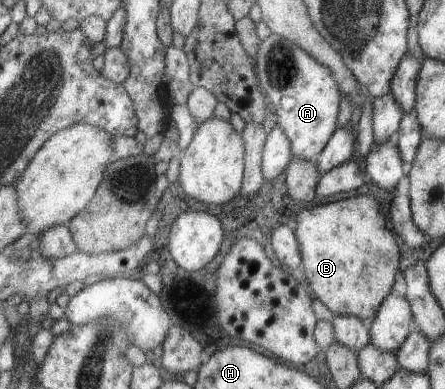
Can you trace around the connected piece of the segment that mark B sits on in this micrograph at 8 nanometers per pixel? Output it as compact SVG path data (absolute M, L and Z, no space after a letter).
M356 195L350 199L306 207L296 215L293 233L299 246L303 274L314 296L333 316L356 316L363 322L372 321L384 297L392 290L398 269L400 251L392 233L386 229L386 219L372 195Z

